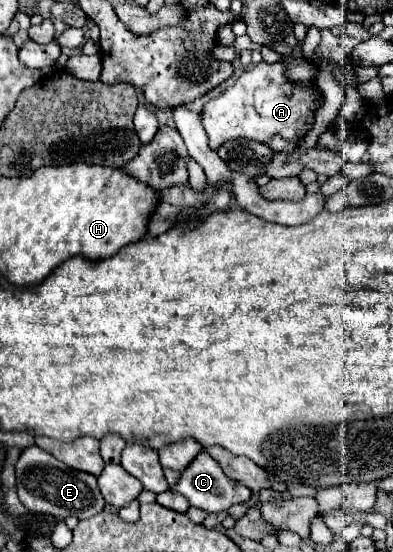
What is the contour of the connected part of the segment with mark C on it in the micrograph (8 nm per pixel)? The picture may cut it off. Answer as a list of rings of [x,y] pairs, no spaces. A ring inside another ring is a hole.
[[[204,451],[198,453],[196,459],[180,473],[178,483],[174,487],[170,487],[170,491],[184,495],[192,507],[198,507],[206,513],[222,513],[222,511],[228,511],[232,505],[246,503],[250,499],[250,489],[246,485],[242,485],[240,481],[234,481],[234,479],[226,477],[226,483],[224,483],[224,471]]]

